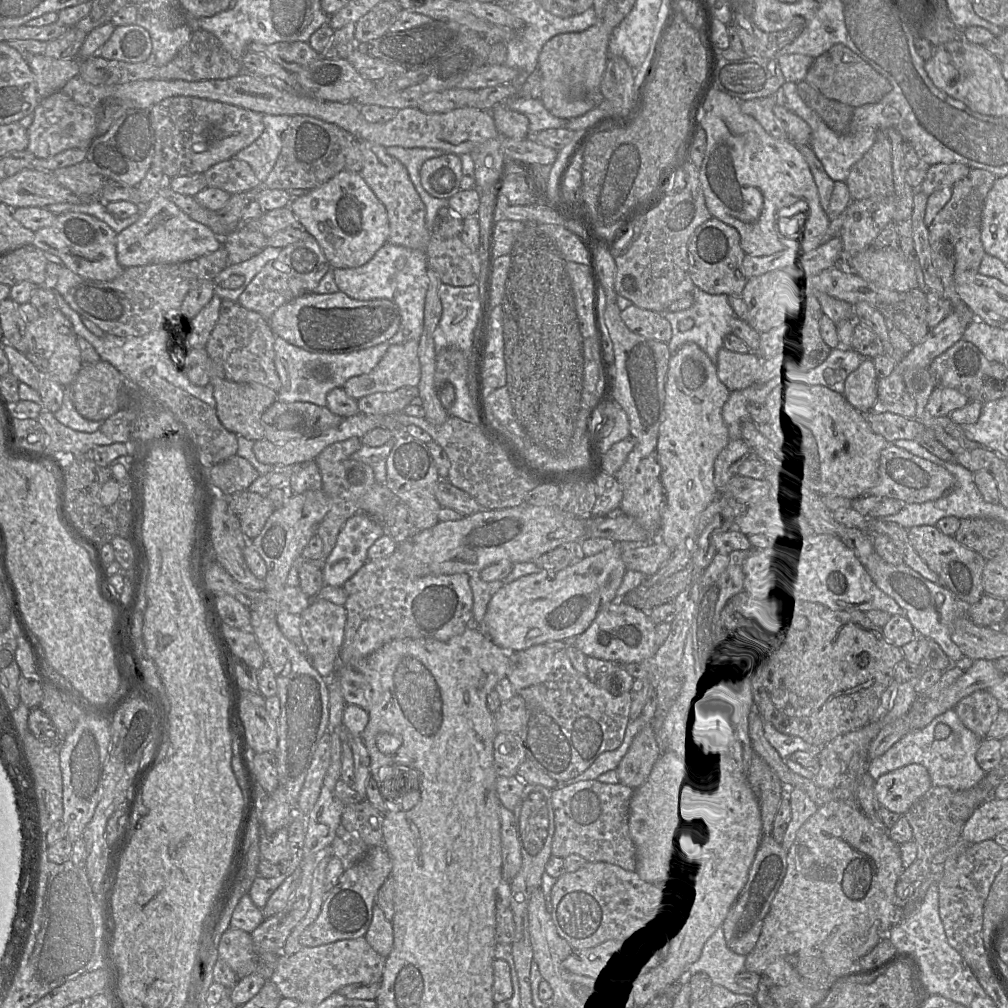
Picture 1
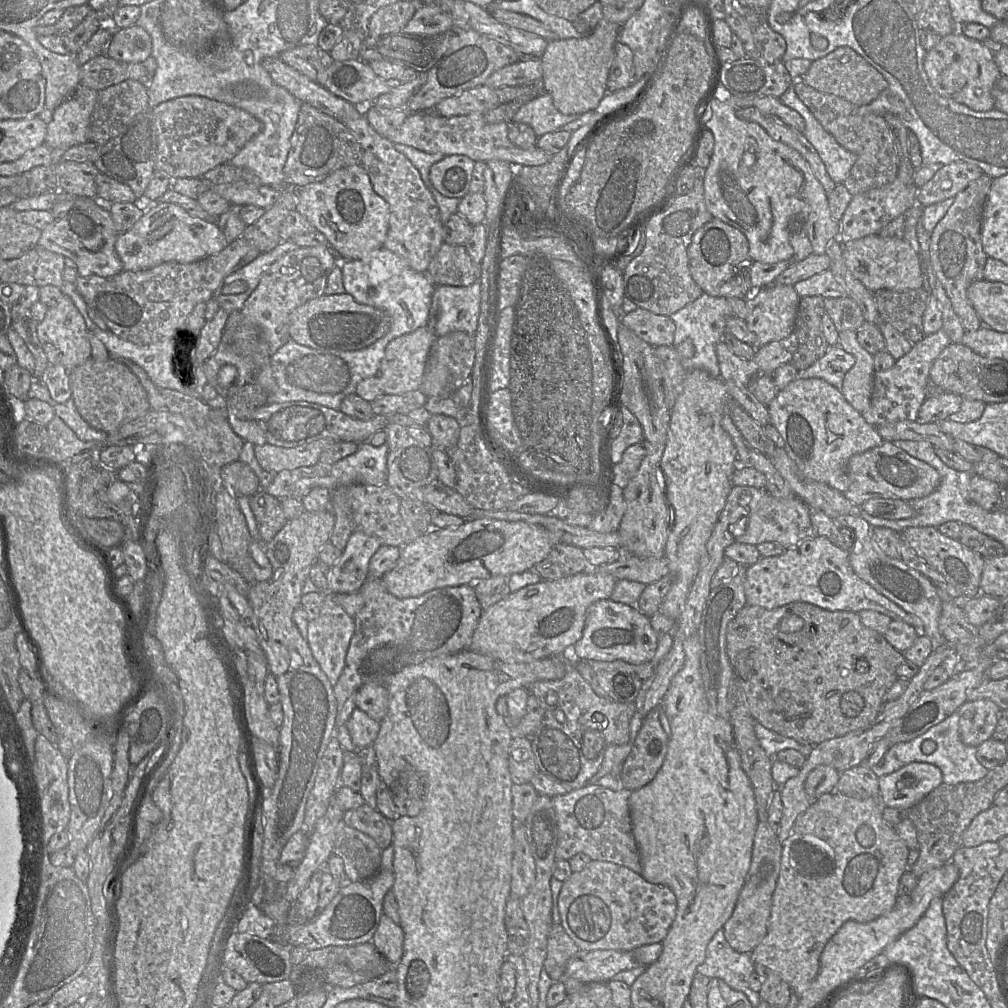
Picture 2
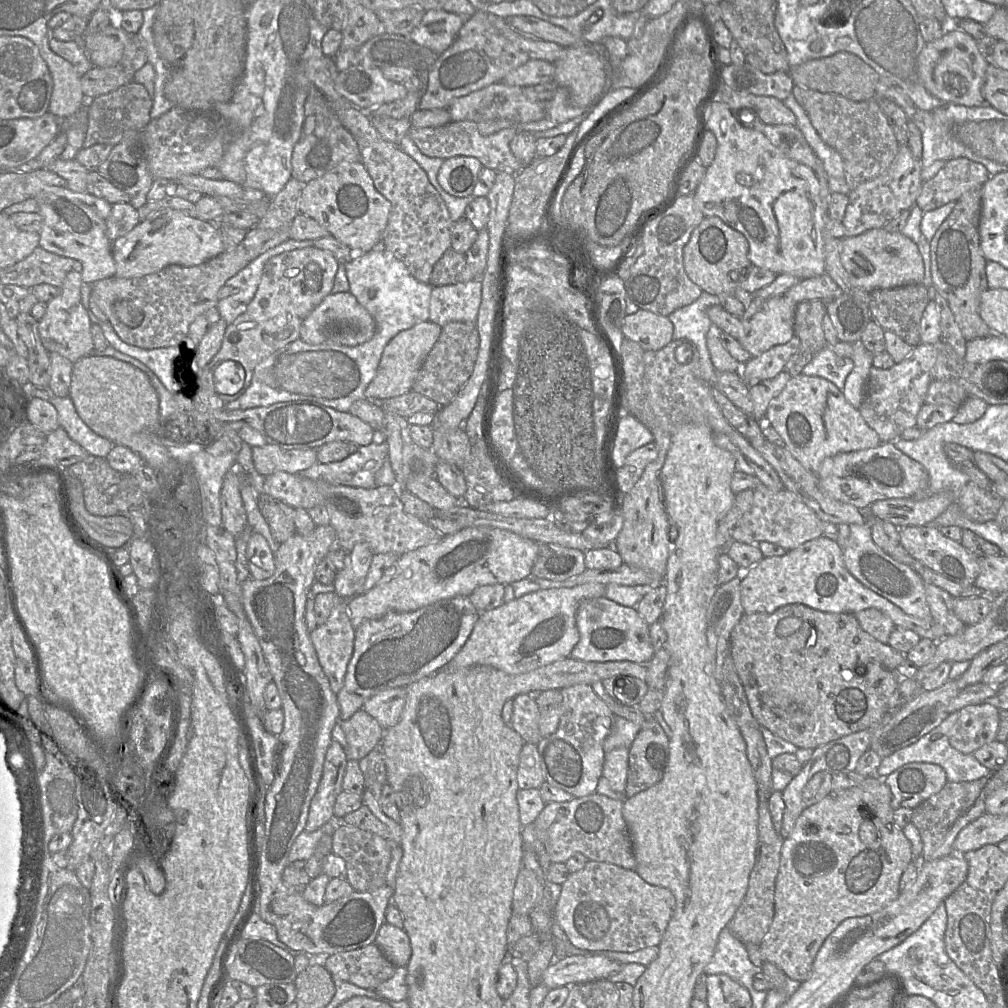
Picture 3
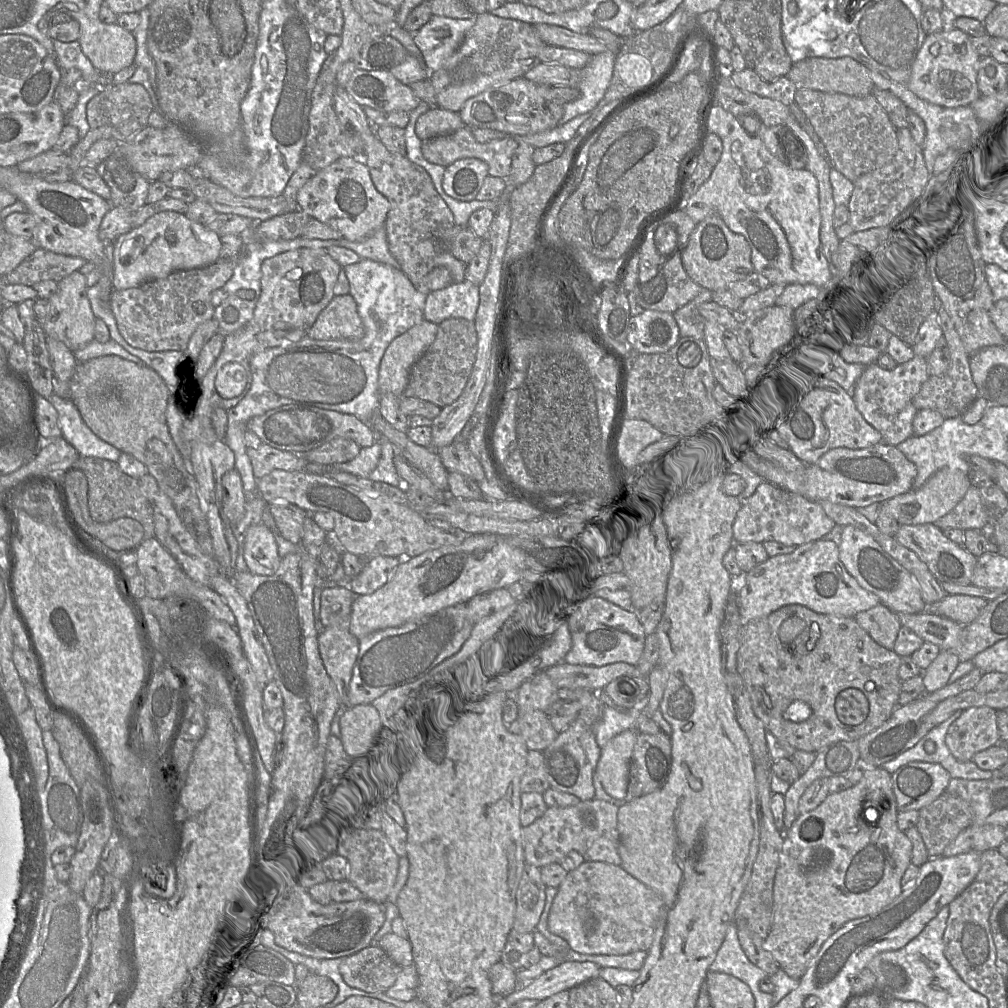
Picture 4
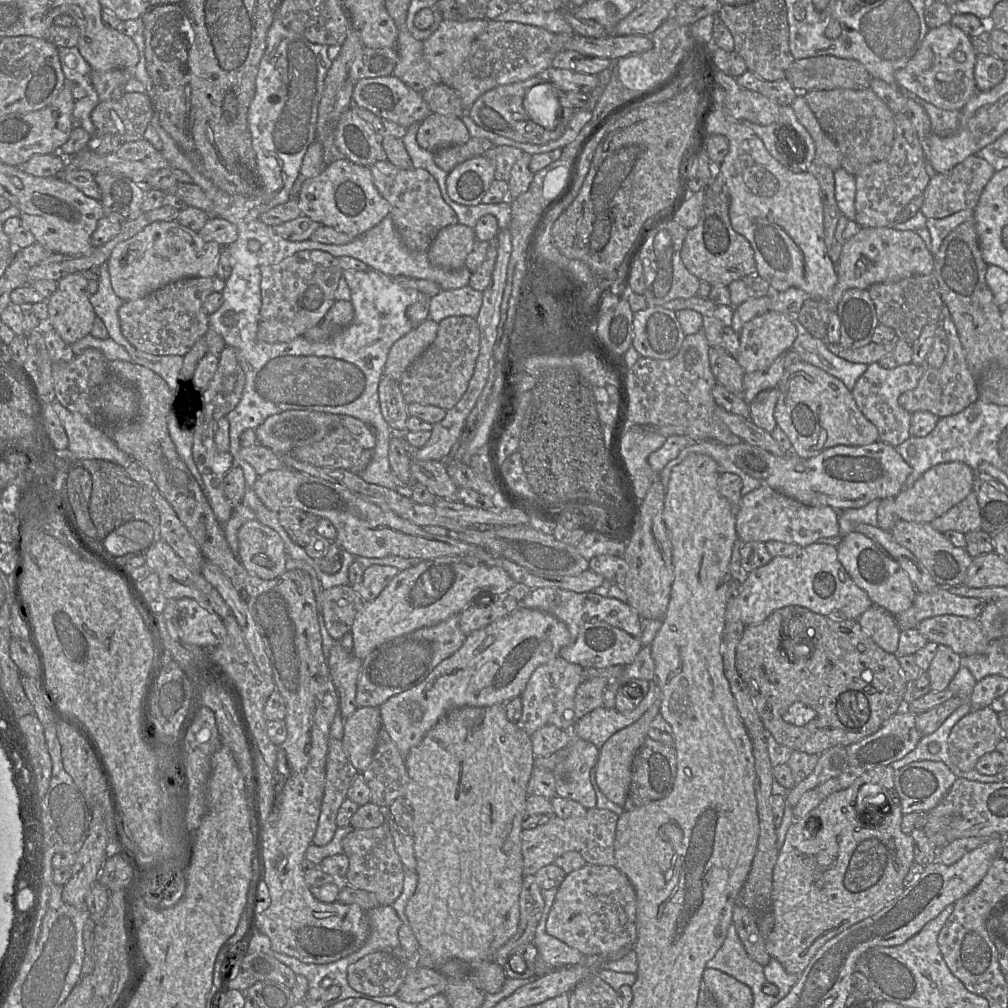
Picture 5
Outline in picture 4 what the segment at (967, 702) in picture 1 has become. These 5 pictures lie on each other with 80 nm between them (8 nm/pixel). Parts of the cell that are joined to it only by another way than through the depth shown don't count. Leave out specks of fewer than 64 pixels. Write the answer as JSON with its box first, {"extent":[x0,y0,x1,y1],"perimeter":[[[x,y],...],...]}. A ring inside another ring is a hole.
{"extent":[945,706,1001,761],"perimeter":[[[988,706],[962,710],[945,738],[947,747],[956,759],[971,761],[978,752],[1001,743],[997,712]]]}

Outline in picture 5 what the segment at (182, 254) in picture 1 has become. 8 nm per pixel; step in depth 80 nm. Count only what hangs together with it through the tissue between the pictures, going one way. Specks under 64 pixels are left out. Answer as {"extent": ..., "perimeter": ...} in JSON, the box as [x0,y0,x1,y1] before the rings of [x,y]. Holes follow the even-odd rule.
{"extent":[108,221,221,301],"perimeter":[[[177,221],[150,223],[113,249],[108,260],[112,287],[123,301],[131,301],[183,278],[215,276],[221,249],[220,244],[204,241]]]}

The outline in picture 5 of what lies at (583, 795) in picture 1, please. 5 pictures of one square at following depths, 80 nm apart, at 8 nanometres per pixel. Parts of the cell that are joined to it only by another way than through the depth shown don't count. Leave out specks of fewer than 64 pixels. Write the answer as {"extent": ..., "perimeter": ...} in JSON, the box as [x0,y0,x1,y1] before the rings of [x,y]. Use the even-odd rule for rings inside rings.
{"extent":[521,808,619,876],"perimeter":[[[590,808],[581,817],[560,818],[554,816],[548,822],[534,828],[522,829],[521,848],[523,876],[535,875],[544,866],[568,851],[579,852],[586,864],[615,866],[614,841],[619,816],[607,809]]]}

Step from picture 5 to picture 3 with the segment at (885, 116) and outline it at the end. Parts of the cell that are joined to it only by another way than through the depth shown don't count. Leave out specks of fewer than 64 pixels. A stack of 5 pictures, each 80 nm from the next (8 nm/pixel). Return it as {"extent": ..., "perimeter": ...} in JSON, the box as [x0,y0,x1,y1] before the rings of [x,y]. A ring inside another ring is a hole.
{"extent":[792,85,899,190],"perimeter":[[[794,85],[792,93],[822,140],[835,149],[844,162],[844,177],[850,190],[884,173],[899,150],[891,122],[880,110],[875,98],[856,102],[836,93],[819,91]]]}

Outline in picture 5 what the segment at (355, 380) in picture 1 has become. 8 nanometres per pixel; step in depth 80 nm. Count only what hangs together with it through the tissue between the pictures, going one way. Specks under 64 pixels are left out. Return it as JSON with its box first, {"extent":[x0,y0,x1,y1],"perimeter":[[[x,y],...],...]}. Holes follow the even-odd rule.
{"extent":[383,319,438,382],"perimeter":[[[426,319],[397,340],[389,350],[383,376],[400,382],[405,370],[432,344],[438,332],[438,323]]]}

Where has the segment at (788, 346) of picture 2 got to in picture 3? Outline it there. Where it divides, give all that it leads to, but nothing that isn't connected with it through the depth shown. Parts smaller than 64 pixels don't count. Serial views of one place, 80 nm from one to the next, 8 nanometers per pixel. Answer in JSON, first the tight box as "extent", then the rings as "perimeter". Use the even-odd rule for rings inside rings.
{"extent":[741,335,800,387],"perimeter":[[[795,335],[785,344],[775,345],[759,356],[751,357],[742,365],[741,377],[751,387],[763,380],[772,379],[784,370],[789,358],[800,348],[800,339]]]}

